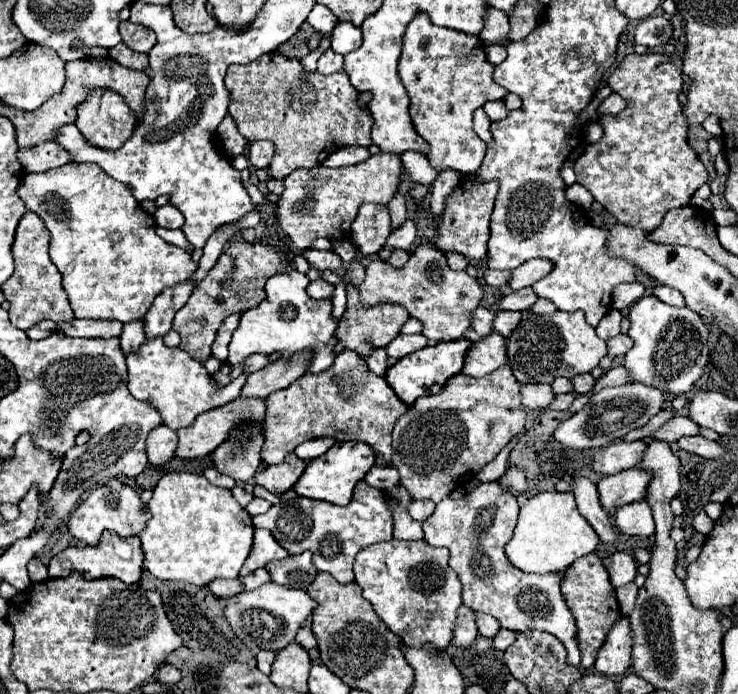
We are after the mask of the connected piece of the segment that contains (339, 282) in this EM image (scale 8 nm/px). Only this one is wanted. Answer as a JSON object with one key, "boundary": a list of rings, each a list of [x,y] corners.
{"boundary":[[[321,271],[321,278],[325,279],[329,283],[335,286],[334,295],[332,298],[332,317],[338,321],[345,309],[347,304],[347,294],[346,294],[346,287],[343,283],[343,280],[336,274],[333,274],[331,271]]]}

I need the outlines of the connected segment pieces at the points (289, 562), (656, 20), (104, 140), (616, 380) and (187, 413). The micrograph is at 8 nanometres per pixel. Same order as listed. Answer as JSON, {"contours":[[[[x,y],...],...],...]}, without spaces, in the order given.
{"contours":[[[[305,551],[301,555],[293,555],[293,557],[287,557],[283,561],[269,563],[267,571],[271,573],[271,579],[279,585],[305,589],[317,577],[317,569],[311,563],[311,557],[313,557],[313,553]]],[[[663,15],[647,17],[635,29],[635,43],[645,45],[649,49],[657,45],[665,45],[671,37],[673,37],[673,25]]],[[[93,91],[79,105],[75,121],[85,141],[101,149],[119,149],[131,137],[135,123],[135,115],[113,91]]],[[[617,365],[617,367],[613,367],[613,369],[609,369],[601,379],[597,379],[597,383],[595,383],[595,393],[597,391],[601,391],[603,387],[611,387],[611,385],[623,385],[623,383],[629,383],[631,379],[629,379],[629,373],[627,373],[627,369],[623,367],[623,365]]],[[[161,337],[149,339],[143,343],[143,347],[135,355],[127,355],[127,367],[129,367],[129,391],[135,399],[149,401],[157,407],[163,421],[171,429],[181,429],[193,423],[193,419],[199,413],[211,411],[215,407],[227,405],[229,401],[237,399],[241,393],[241,387],[247,381],[247,375],[239,375],[233,383],[227,387],[215,387],[211,383],[211,377],[207,375],[203,363],[191,359],[183,349],[179,347],[167,347]]]]}

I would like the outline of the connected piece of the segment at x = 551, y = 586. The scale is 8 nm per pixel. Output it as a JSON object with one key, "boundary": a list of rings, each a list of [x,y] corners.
{"boundary":[[[497,481],[483,483],[459,499],[443,499],[435,507],[433,515],[423,523],[425,541],[451,551],[449,565],[459,575],[463,585],[463,605],[471,607],[473,611],[493,615],[503,629],[517,633],[539,629],[555,635],[567,647],[567,661],[571,665],[579,665],[581,651],[577,627],[561,593],[563,573],[525,573],[513,567],[505,555],[505,545],[513,537],[517,515],[519,503],[513,495],[503,491]]]}

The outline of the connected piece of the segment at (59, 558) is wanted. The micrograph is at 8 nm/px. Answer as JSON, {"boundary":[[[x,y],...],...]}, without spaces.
{"boundary":[[[117,535],[105,537],[97,547],[67,547],[59,555],[55,555],[49,563],[49,577],[67,577],[73,571],[83,573],[85,579],[103,579],[103,577],[115,577],[123,583],[137,583],[143,573],[143,551],[139,537],[127,537],[121,539]]]}

